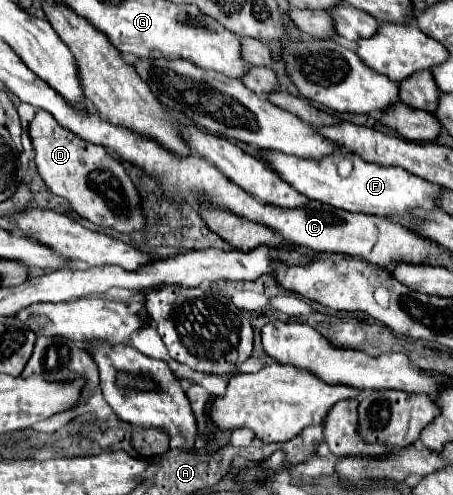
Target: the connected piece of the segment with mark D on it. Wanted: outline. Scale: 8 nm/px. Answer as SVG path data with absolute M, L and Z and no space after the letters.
M38 112L32 120L30 138L36 150L36 170L40 178L52 194L66 198L78 216L122 234L144 230L146 214L142 210L142 198L136 194L136 186L124 166L110 156L106 148L82 140L74 132L62 128L54 116L44 112Z

